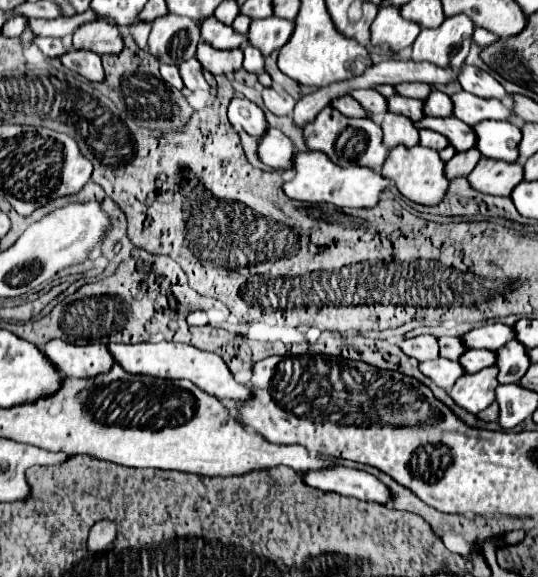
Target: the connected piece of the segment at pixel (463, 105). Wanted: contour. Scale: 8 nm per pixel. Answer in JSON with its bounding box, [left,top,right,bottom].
[451,90,511,126]

